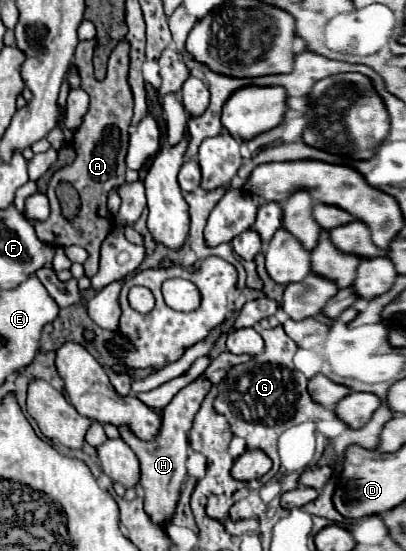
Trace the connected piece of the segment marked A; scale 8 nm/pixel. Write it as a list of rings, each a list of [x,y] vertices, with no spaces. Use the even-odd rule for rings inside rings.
[[[95,39],[91,41],[81,41],[77,45],[77,51],[73,55],[71,65],[77,67],[77,73],[81,77],[81,89],[85,89],[91,97],[89,103],[89,111],[83,119],[83,125],[75,131],[75,139],[73,139],[73,149],[77,153],[77,159],[71,165],[61,167],[49,181],[49,191],[47,197],[51,201],[51,215],[47,221],[37,223],[35,225],[35,233],[37,237],[47,243],[49,247],[67,247],[67,245],[81,245],[89,257],[83,263],[85,267],[85,275],[91,279],[97,273],[97,265],[99,265],[99,245],[101,241],[107,237],[107,233],[113,227],[113,217],[109,217],[109,209],[107,209],[107,195],[109,191],[121,187],[125,183],[125,151],[127,151],[127,141],[129,141],[129,119],[133,117],[133,95],[129,91],[129,83],[127,83],[127,73],[129,73],[129,45],[125,41],[121,41],[111,57],[109,57],[109,67],[107,67],[107,77],[105,81],[97,81],[93,77],[93,47],[95,47]],[[61,181],[71,183],[79,195],[81,195],[81,203],[83,203],[83,211],[73,219],[67,221],[61,215],[61,205],[55,197],[55,189]]]

